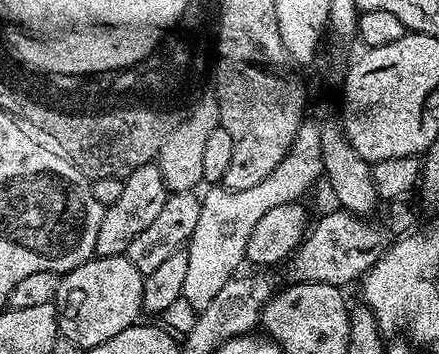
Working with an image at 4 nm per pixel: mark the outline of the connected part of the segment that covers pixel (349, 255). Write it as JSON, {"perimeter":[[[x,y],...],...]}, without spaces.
{"perimeter":[[[336,207],[333,213],[328,213],[316,225],[316,230],[312,235],[305,240],[303,249],[295,258],[295,265],[292,269],[292,279],[295,282],[313,281],[314,283],[326,283],[337,287],[345,287],[351,281],[359,282],[364,274],[372,268],[375,261],[380,258],[381,250],[379,248],[372,249],[372,244],[375,243],[378,233],[374,226],[371,225],[371,220],[357,217],[356,214],[348,212],[343,207]]]}

